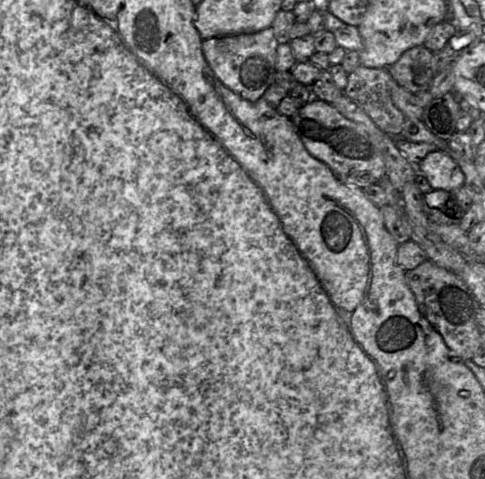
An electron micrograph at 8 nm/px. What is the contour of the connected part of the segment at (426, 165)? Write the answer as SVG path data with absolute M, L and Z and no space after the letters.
M448 151L430 152L420 162L418 170L434 190L453 192L464 185L464 173Z

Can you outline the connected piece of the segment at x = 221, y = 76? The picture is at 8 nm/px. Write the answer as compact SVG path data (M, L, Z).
M270 26L258 32L202 40L202 51L214 75L224 86L248 101L257 101L273 83L278 44Z

